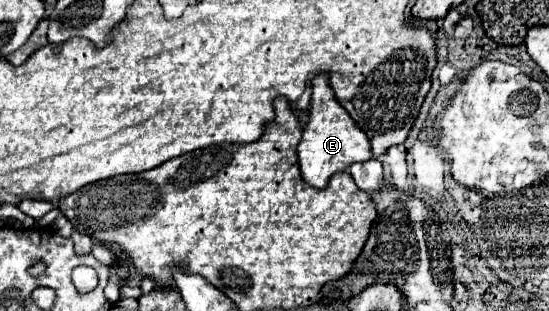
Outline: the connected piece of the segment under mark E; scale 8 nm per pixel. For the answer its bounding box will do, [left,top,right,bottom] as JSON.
[298,76,372,188]

